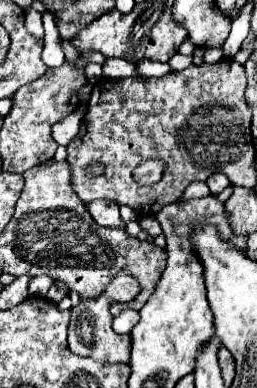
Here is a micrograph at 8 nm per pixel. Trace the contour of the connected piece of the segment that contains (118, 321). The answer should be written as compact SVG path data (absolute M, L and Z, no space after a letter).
M127 309L123 311L119 317L113 319L113 329L115 333L119 335L127 335L131 333L131 329L139 323L139 311L133 311L133 309Z

